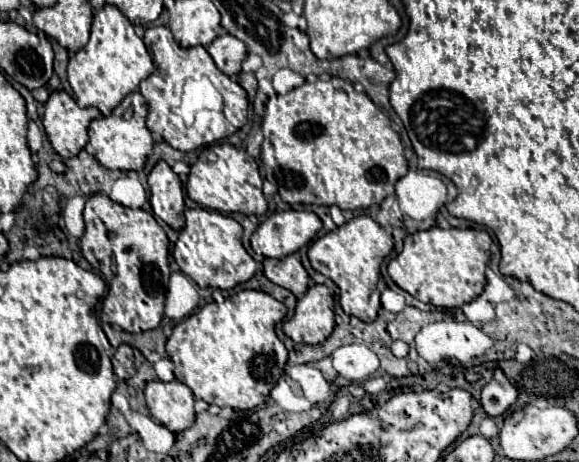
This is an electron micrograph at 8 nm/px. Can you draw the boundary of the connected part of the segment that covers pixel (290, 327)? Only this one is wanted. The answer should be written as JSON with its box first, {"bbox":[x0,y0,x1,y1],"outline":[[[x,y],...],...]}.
{"bbox":[283,285,335,343],"outline":[[[313,285],[297,301],[295,315],[283,325],[283,331],[295,343],[321,343],[335,327],[333,291],[325,285]]]}

